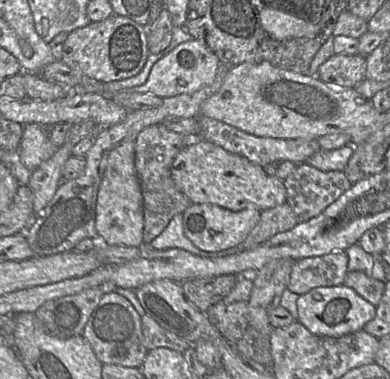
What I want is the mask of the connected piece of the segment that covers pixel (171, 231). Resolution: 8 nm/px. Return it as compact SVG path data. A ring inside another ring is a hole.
M183 213L173 216L163 232L157 236L149 245L151 249L166 250L172 248L183 249L193 255L204 258L220 258L238 253L242 245L237 245L218 252L206 252L198 249L185 235L183 230Z

